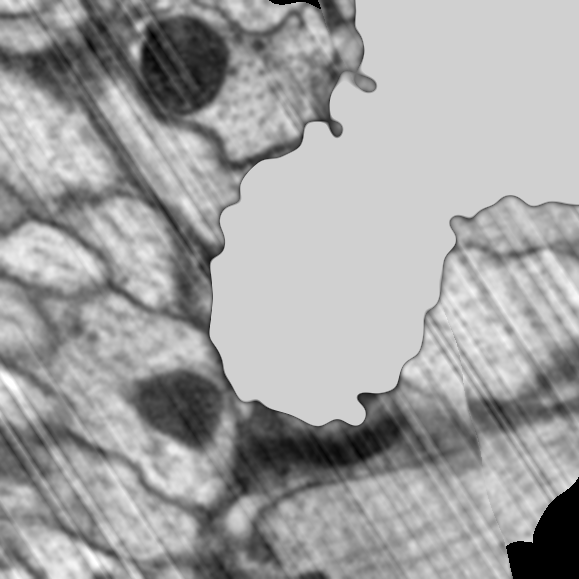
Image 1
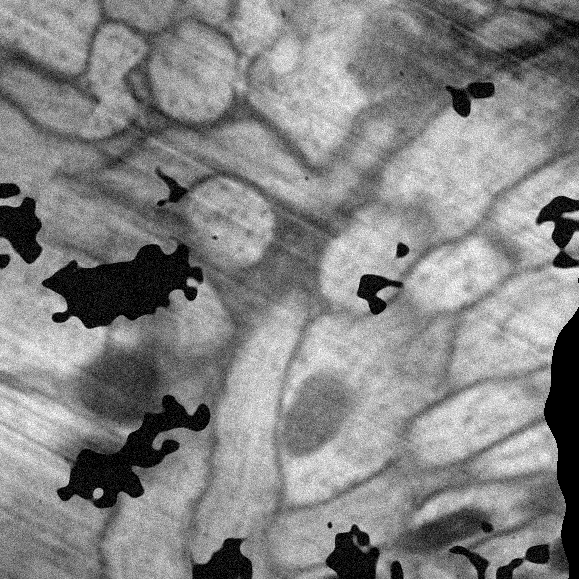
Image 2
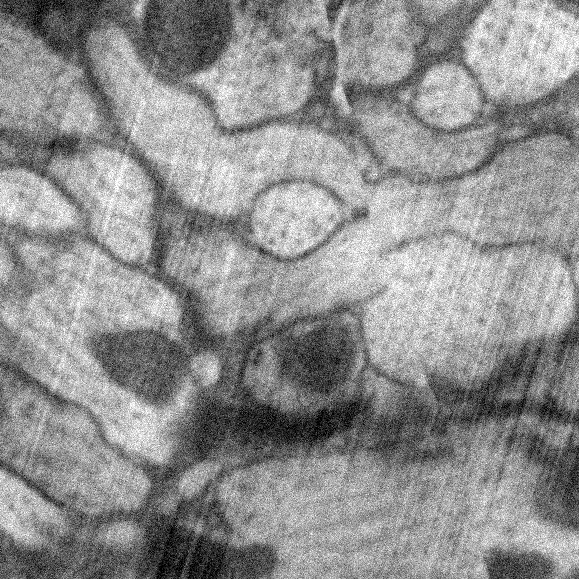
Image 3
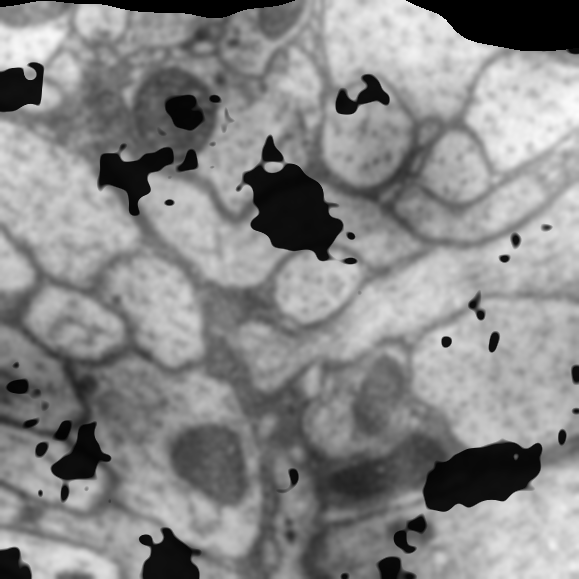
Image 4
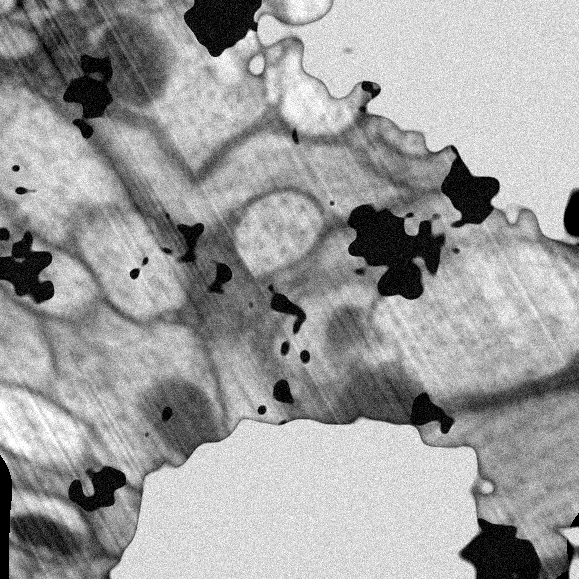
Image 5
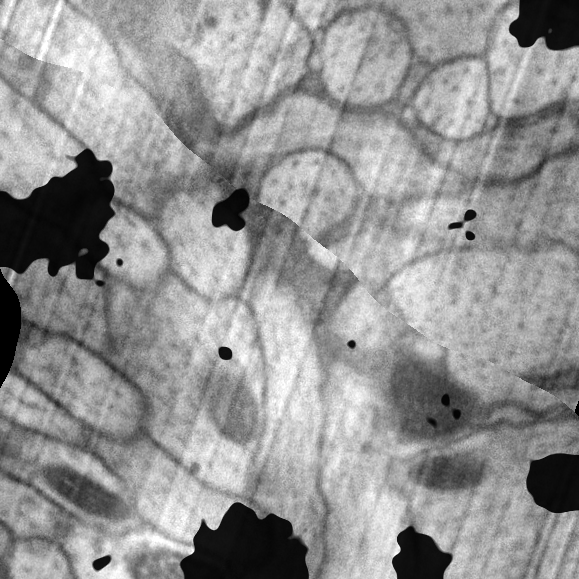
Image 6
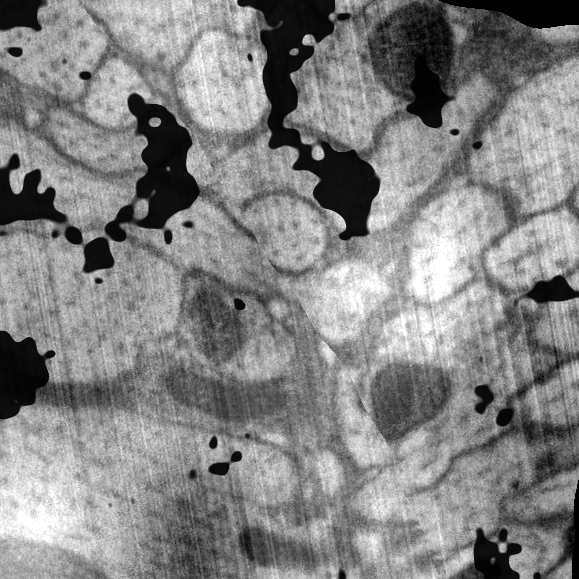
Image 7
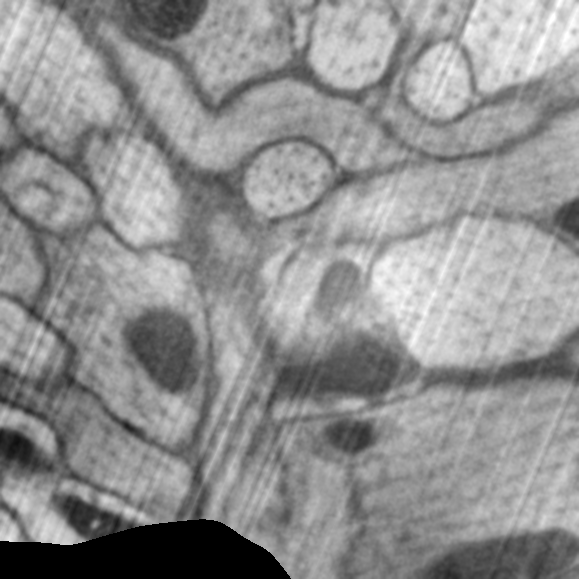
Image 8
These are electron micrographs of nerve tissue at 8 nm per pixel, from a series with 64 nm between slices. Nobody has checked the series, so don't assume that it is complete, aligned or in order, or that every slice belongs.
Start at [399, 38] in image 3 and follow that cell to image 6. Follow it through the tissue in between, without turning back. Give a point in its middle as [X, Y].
[366, 54]

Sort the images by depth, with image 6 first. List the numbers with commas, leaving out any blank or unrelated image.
6, 2, 5, 8, 4, 7, 1, 3

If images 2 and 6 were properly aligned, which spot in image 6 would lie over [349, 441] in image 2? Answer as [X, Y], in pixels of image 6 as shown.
[189, 417]

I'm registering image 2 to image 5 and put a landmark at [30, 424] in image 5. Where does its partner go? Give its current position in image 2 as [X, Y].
[474, 416]

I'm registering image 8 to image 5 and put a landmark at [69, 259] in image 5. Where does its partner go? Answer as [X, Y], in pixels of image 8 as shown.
[76, 180]

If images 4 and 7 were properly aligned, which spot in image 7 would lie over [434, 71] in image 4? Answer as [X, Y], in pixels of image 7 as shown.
[153, 27]

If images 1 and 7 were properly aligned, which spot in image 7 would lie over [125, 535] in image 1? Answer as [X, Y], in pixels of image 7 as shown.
[467, 523]

